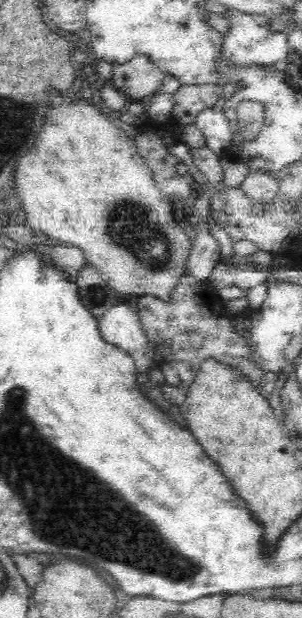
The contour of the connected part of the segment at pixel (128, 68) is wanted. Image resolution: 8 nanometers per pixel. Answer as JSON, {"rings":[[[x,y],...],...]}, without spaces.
{"rings":[[[139,55],[114,64],[108,83],[132,99],[143,99],[149,98],[160,87],[166,75],[147,55]]]}

